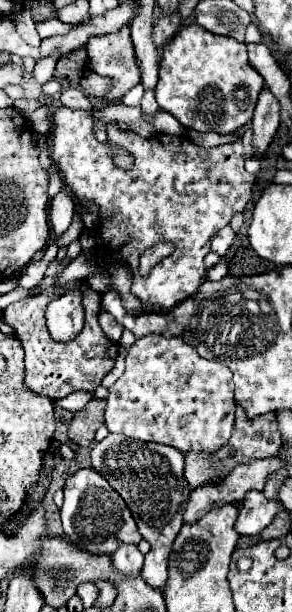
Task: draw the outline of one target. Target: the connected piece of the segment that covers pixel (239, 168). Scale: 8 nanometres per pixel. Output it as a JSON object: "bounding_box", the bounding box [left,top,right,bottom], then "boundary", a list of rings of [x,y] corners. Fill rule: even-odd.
{"bounding_box":[50,106,256,310],"boundary":[[[60,106],[54,112],[54,130],[50,132],[50,158],[70,194],[80,204],[90,202],[98,206],[100,224],[96,232],[100,232],[100,238],[96,238],[92,256],[106,268],[112,264],[128,266],[132,274],[132,294],[142,302],[150,300],[150,304],[170,310],[178,302],[194,296],[206,280],[202,260],[210,252],[210,240],[220,228],[230,224],[236,212],[244,210],[252,196],[256,176],[244,170],[244,148],[240,140],[206,150],[184,136],[158,134],[142,138],[110,122],[106,124],[108,142],[126,146],[136,158],[136,168],[122,170],[112,164],[108,146],[96,140],[96,122],[94,110],[70,110]],[[158,242],[172,242],[176,250],[160,260],[148,278],[140,278],[140,254]]]}

